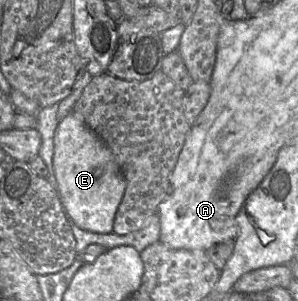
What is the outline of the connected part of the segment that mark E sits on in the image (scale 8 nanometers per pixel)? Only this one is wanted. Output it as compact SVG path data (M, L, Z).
M71 111L58 123L54 133L52 165L67 216L83 230L112 233L126 180L113 152L88 128L79 113Z

